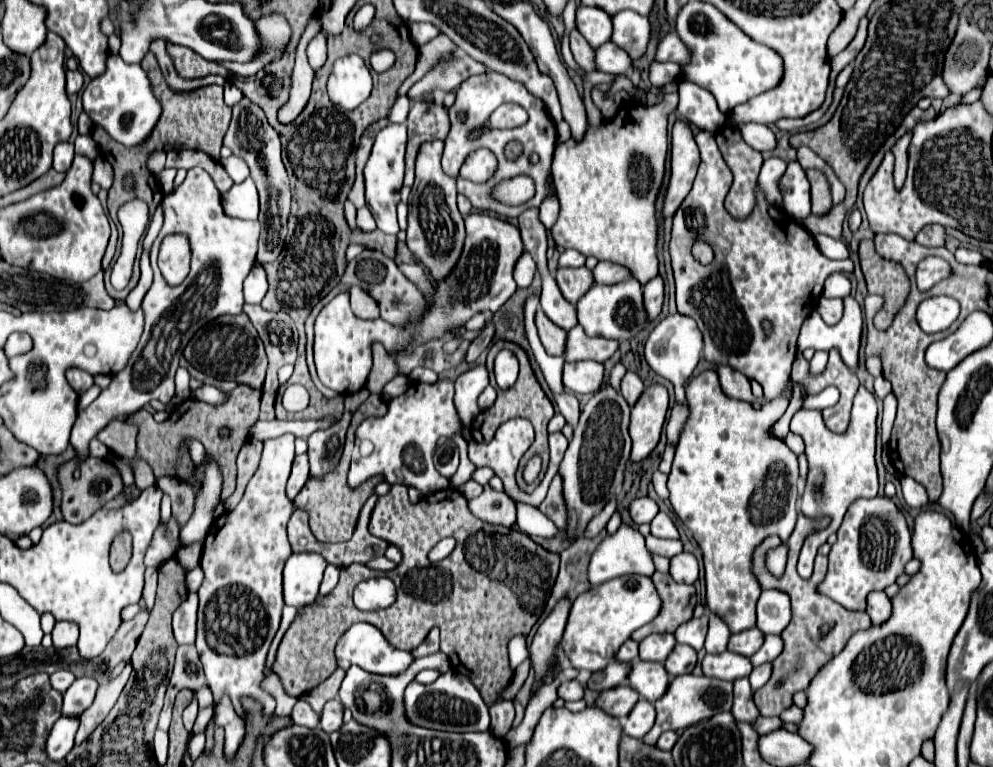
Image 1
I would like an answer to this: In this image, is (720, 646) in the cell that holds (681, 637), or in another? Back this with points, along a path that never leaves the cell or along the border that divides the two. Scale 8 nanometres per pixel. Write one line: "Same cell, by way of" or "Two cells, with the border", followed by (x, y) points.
Two cells, with the border (705, 649), (704, 646), (707, 636), (707, 629), (709, 628), (708, 612)

